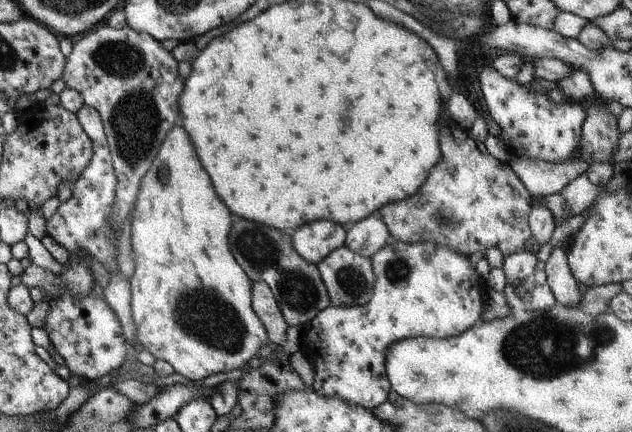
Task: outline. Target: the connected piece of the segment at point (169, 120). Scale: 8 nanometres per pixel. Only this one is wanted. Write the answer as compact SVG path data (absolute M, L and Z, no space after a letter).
M105 21L94 29L87 31L71 46L71 53L66 57L61 81L65 88L75 90L84 105L93 108L99 114L103 133L110 151L111 163L117 186L115 186L115 198L113 198L113 210L109 210L109 218L117 226L125 222L129 211L134 208L138 187L141 178L149 170L153 158L157 156L165 134L177 124L177 96L183 90L184 79L177 72L177 62L171 56L171 51L161 46L147 34L135 32L125 26L124 28L111 28Z

